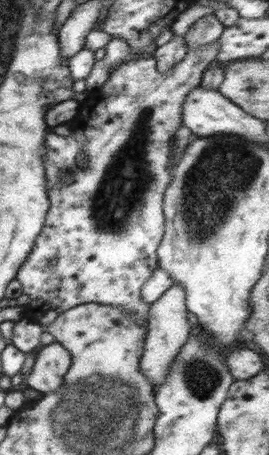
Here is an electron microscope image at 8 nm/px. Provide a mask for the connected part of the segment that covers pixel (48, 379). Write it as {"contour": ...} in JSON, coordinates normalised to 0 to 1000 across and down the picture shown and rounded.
{"contour":[[[219,752],[156,763],[97,831],[100,848],[160,868],[208,859],[234,848],[234,824],[257,813],[264,798],[264,778]]]}

